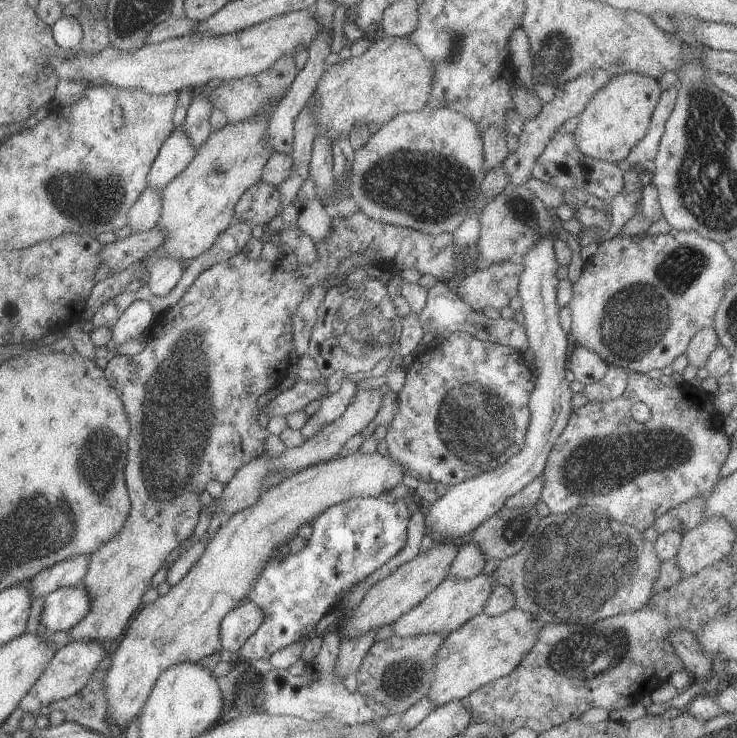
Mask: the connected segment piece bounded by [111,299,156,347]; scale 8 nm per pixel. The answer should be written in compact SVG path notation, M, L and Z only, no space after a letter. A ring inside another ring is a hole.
M136 299L126 308L120 320L111 328L115 346L118 347L124 342L140 336L152 326L155 318L153 306L148 301Z

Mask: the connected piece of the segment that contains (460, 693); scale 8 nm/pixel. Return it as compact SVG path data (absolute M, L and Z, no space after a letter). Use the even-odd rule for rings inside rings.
M516 606L495 617L482 612L467 620L460 628L448 634L443 640L442 646L438 649L435 679L426 697L438 707L453 700L464 700L471 692L478 690L481 686L514 672L514 669L518 668L522 659L538 642L539 632L545 626L546 623L542 619L532 613L518 609Z

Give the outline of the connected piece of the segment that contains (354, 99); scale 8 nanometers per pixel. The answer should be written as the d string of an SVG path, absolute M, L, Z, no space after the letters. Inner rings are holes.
M386 34L377 35L374 38L374 42L371 47L368 48L364 54L359 57L350 57L346 60L340 60L338 63L328 66L328 69L322 73L322 78L318 81L317 89L315 90L314 97L317 98L319 102L319 107L315 110L315 115L317 118L317 126L318 128L322 128L325 130L327 137L333 143L333 140L338 135L345 135L346 133L352 130L352 127L360 126L360 125L368 125L373 122L376 124L386 124L391 118L394 118L397 114L403 112L416 112L425 109L428 104L430 104L430 96L431 96L431 87L433 86L433 78L435 72L433 71L433 66L428 59L425 59L425 56L422 54L422 51L419 50L418 47L415 46L414 43L411 43L409 36L401 36L401 37L391 37Z

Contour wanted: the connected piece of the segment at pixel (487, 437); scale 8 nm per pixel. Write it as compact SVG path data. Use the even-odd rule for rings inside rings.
M456 331L450 333L450 336L444 338L434 348L428 348L428 350L414 356L412 365L406 368L406 371L406 382L404 388L399 392L399 411L394 420L390 421L385 436L389 455L392 460L399 462L405 468L406 475L414 476L419 481L434 481L451 487L466 479L480 476L488 470L502 466L511 456L522 450L525 444L525 434L531 421L529 400L531 392L535 389L537 378L532 375L530 368L526 366L523 353L519 350L500 343L479 341L471 334Z

